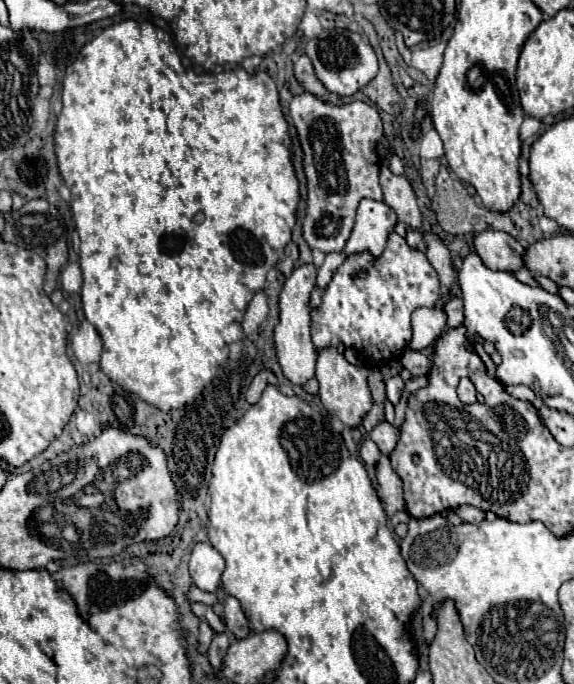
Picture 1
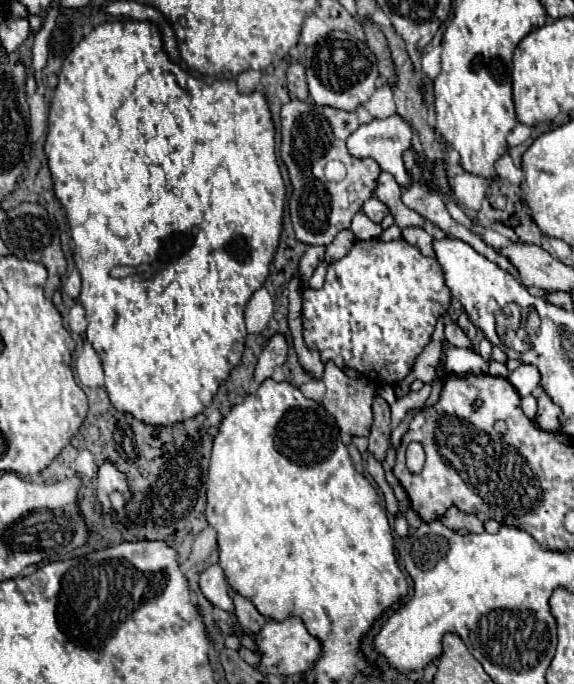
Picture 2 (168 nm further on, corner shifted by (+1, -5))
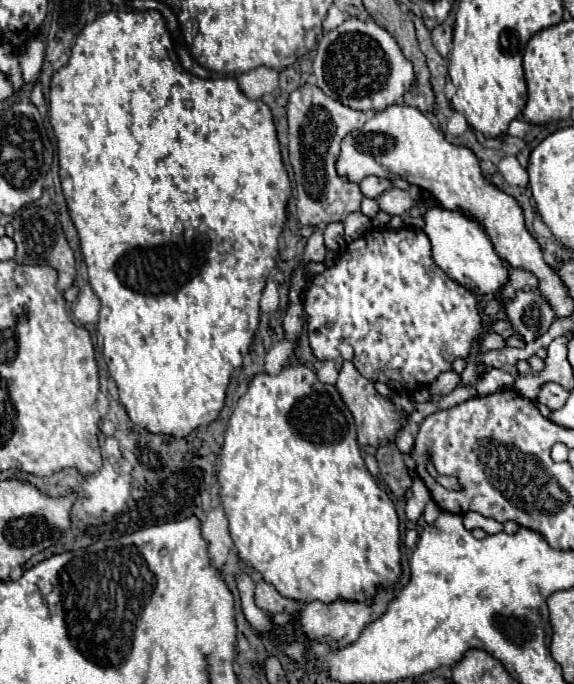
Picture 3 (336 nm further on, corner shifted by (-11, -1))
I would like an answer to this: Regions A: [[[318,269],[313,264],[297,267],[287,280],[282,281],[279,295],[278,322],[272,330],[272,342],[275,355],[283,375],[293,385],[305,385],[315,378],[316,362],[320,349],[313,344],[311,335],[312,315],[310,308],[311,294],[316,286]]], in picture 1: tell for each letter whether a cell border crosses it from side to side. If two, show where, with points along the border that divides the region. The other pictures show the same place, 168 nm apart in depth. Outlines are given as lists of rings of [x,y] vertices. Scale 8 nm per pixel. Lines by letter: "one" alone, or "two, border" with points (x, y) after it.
A: one

